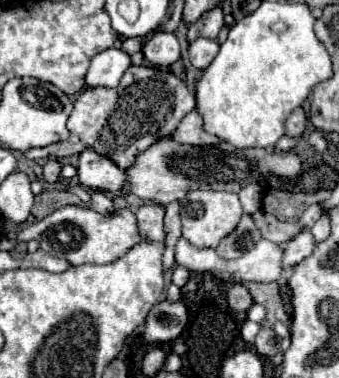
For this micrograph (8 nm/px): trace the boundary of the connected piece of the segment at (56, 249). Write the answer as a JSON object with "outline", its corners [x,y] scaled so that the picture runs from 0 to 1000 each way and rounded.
{"outline":[[[180,548],[133,579],[109,585],[103,595],[56,611],[50,627],[56,638],[109,632],[127,664],[198,685],[209,701],[327,696],[416,638],[404,611],[404,579],[381,553],[357,553],[327,569],[298,569],[263,548]]]}

